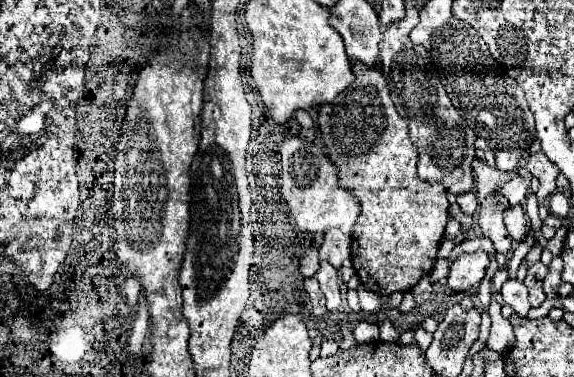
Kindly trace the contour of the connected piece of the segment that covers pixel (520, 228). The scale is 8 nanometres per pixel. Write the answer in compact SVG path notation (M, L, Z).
M513 206L507 208L505 212L505 226L509 230L509 234L513 236L515 242L523 242L527 238L527 216L525 210L521 206Z

